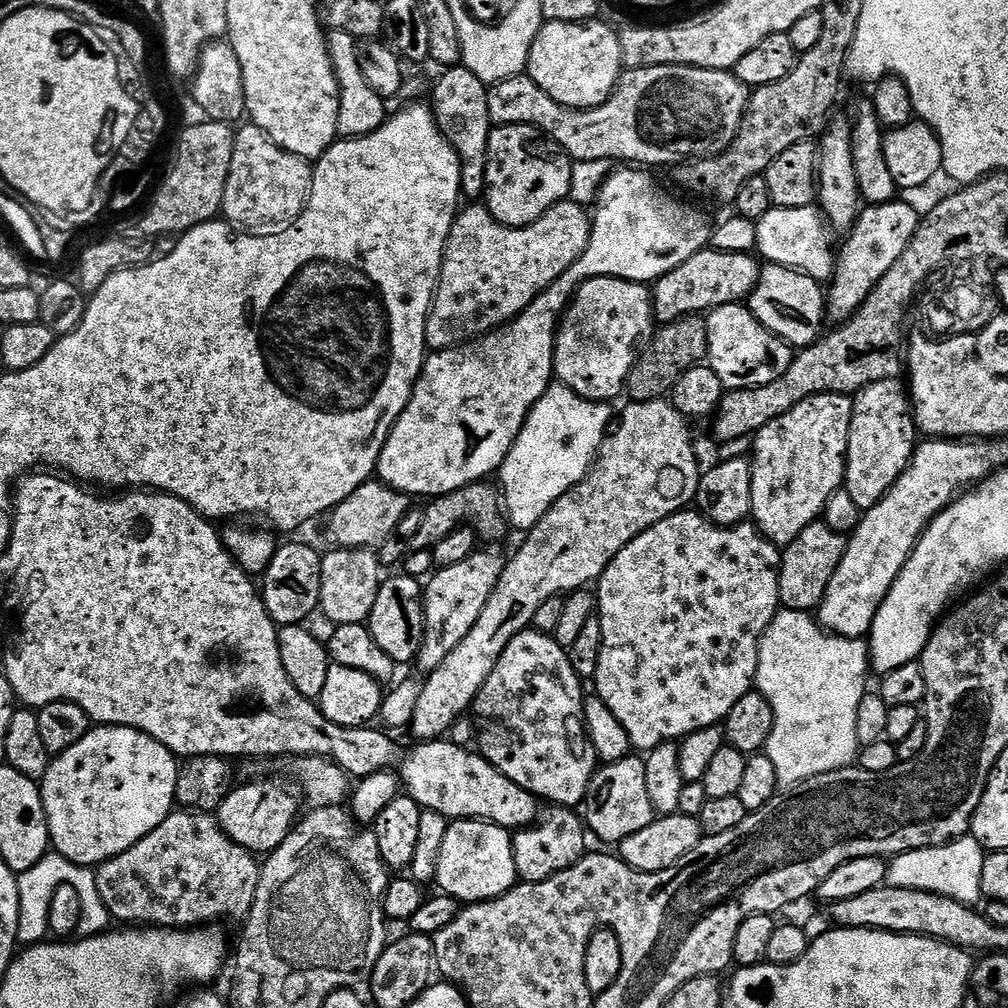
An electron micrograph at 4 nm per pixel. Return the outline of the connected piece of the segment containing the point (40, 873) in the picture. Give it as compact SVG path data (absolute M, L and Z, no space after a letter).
M52 850L48 855L35 863L30 870L26 870L17 875L19 892L19 920L18 920L18 940L22 946L31 946L41 943L49 933L48 916L50 899L54 896L54 891L58 886L68 884L78 890L78 898L82 898L82 922L80 923L79 935L98 936L101 932L109 931L110 917L102 898L98 894L96 885L96 873L91 867L75 864Z

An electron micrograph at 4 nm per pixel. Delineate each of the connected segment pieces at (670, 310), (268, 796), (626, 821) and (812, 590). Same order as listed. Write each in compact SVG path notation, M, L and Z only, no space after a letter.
M714 247L686 258L682 266L670 270L654 281L652 293L652 314L661 325L673 324L683 316L707 314L714 308L747 301L760 277L761 265L752 252L720 252Z
M256 780L241 788L240 785L233 787L214 815L220 821L220 829L238 842L238 846L253 854L271 854L275 848L282 846L297 823L296 811L302 805L302 800L297 793L296 796L280 780Z
M629 754L618 762L597 767L582 805L582 819L591 835L593 832L598 839L619 846L630 834L650 826L653 818L650 794L646 794L646 766L639 755Z
M823 522L806 526L794 542L783 549L780 557L780 602L790 610L811 613L819 609L826 586L838 570L838 562L842 562L842 554L848 545L847 539L841 533L830 530Z

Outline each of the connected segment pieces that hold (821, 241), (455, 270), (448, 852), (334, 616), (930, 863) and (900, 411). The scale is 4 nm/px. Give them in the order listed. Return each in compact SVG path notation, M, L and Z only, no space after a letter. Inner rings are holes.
M819 207L771 208L763 218L756 221L758 238L755 251L767 263L781 264L793 268L795 272L806 272L810 278L821 282L831 281L838 257L837 249L832 249L833 229L824 219Z
M565 202L556 204L542 218L525 228L507 228L488 213L487 207L468 206L452 223L448 241L444 247L444 261L440 267L440 280L436 283L436 294L432 297L432 308L428 311L428 325L424 343L429 349L456 348L467 344L477 336L485 336L493 328L500 328L521 312L525 312L559 276L584 253L590 242L592 221L590 212L580 204Z
M453 820L446 830L446 839L442 841L442 850L438 854L438 870L435 887L445 896L453 896L465 905L480 904L483 900L496 900L506 894L518 883L514 850L512 849L513 833L485 820Z
M336 548L332 552L324 552L322 556L322 594L319 611L329 620L329 625L365 623L374 610L374 598L378 598L378 590L382 583L382 565L375 551L366 548Z
M971 834L958 840L949 840L947 844L940 844L937 848L902 852L899 856L891 857L886 884L890 888L926 890L976 906L982 900L982 866L985 855L986 850Z
M899 379L874 382L852 396L852 421L842 488L849 492L861 510L873 508L892 489L916 450L916 417L909 389L900 383Z

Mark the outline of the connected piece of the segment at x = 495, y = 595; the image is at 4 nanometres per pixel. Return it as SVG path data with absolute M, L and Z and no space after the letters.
M668 398L638 400L625 405L604 435L587 478L562 494L562 498L558 498L558 502L554 502L548 513L521 539L524 541L521 542L520 549L505 563L502 578L498 578L498 586L494 586L490 602L482 606L482 614L478 614L478 622L474 622L470 634L466 634L466 638L462 638L462 642L458 642L450 654L446 654L446 658L442 658L435 670L427 673L410 725L410 732L416 735L417 741L438 740L451 733L458 718L471 709L478 690L482 690L486 678L490 678L490 670L498 666L498 658L502 650L510 646L510 638L531 625L534 613L538 611L538 606L542 606L542 602L546 602L546 598L571 594L588 586L591 580L592 583L599 581L600 575L610 566L613 558L631 540L638 538L638 534L666 517L687 509L695 501L702 467L696 461L696 452L692 449L689 421Z

